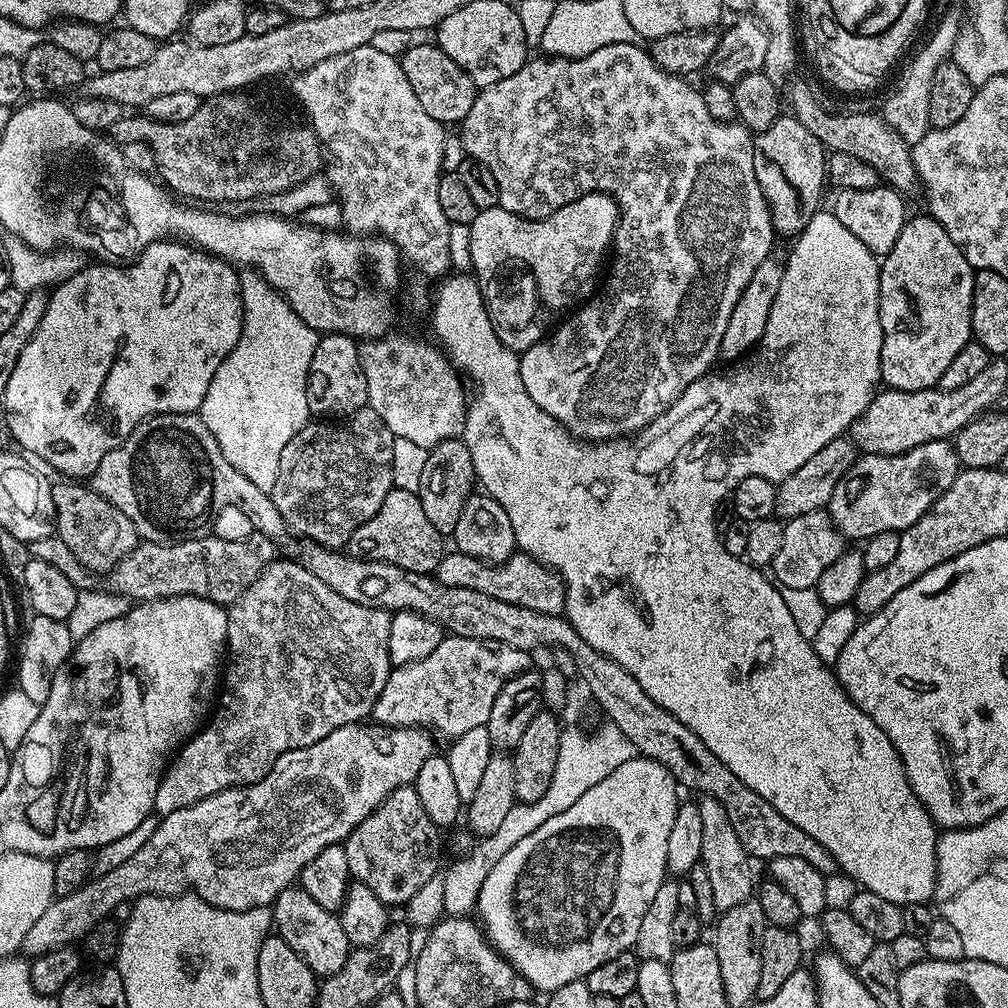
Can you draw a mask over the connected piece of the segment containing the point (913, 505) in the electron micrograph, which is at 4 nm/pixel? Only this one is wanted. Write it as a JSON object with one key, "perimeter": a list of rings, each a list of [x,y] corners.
{"perimeter":[[[951,439],[926,442],[922,446],[914,446],[914,450],[906,450],[897,456],[864,454],[845,474],[842,482],[834,486],[834,494],[826,511],[836,523],[836,529],[849,541],[863,542],[868,537],[883,532],[902,533],[910,526],[914,526],[914,522],[918,522],[918,518],[922,518],[922,514],[926,514],[930,506],[934,506],[936,499],[946,494],[946,490],[950,490],[954,478],[961,471],[962,465],[956,453],[955,443]]]}

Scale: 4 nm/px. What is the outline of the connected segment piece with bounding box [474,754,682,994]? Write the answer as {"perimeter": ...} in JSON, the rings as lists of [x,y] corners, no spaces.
{"perimeter":[[[637,754],[630,762],[622,762],[618,770],[612,771],[598,786],[586,790],[570,810],[562,810],[562,814],[554,814],[538,830],[526,834],[518,846],[514,846],[486,874],[486,882],[482,882],[482,890],[476,898],[475,915],[484,929],[484,934],[488,938],[489,944],[508,960],[517,973],[524,976],[537,993],[551,994],[558,990],[558,986],[566,986],[566,982],[574,982],[588,977],[590,970],[597,966],[602,966],[602,962],[610,962],[610,958],[618,958],[618,954],[629,951],[635,945],[638,938],[638,929],[642,927],[642,914],[646,914],[650,902],[654,902],[654,894],[658,894],[658,886],[662,886],[668,872],[668,859],[666,858],[666,849],[670,843],[670,829],[674,827],[674,814],[678,814],[682,803],[682,797],[678,793],[676,779],[658,762],[649,760],[647,756]]]}

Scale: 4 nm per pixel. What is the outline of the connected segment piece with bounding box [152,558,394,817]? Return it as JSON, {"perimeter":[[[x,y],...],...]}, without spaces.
{"perimeter":[[[277,558],[271,564],[266,565],[260,577],[227,609],[226,661],[228,660],[228,669],[225,672],[223,669],[222,672],[222,691],[219,693],[214,715],[207,721],[206,727],[197,731],[196,735],[173,755],[170,763],[164,769],[164,776],[156,782],[156,793],[152,806],[161,817],[174,814],[174,810],[182,810],[194,802],[202,802],[202,798],[210,798],[227,788],[242,788],[246,784],[258,782],[272,769],[272,763],[282,754],[286,754],[290,750],[314,746],[314,742],[322,742],[322,738],[326,738],[326,734],[334,734],[334,730],[338,730],[342,726],[359,724],[371,717],[374,702],[378,700],[378,694],[382,694],[382,686],[386,686],[386,678],[392,673],[394,667],[388,656],[390,622],[393,613],[387,612],[385,608],[362,606],[358,602],[350,602],[350,598],[342,598],[342,594],[334,594],[334,590],[330,590],[330,586],[326,586],[326,582],[322,582],[322,578],[314,578],[314,574],[310,574],[310,570],[306,570],[303,564],[295,559],[292,560]]]}

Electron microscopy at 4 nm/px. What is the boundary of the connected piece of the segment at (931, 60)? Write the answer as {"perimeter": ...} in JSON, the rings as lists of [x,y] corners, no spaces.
{"perimeter":[[[948,12],[936,24],[936,29],[932,32],[928,44],[920,48],[920,53],[905,66],[900,72],[900,81],[896,84],[896,89],[884,100],[882,115],[885,122],[891,128],[895,128],[896,133],[904,139],[910,146],[922,142],[922,138],[932,128],[930,122],[930,94],[932,93],[932,83],[934,74],[938,66],[942,66],[951,57],[952,48],[956,44],[956,39],[960,36],[962,27],[962,16],[956,12]]]}

